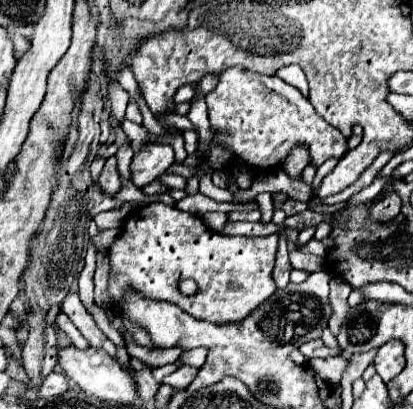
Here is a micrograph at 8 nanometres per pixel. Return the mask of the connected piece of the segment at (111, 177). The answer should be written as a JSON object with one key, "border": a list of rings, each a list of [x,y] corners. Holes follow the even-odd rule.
{"border":[[[112,156],[108,160],[106,160],[106,166],[104,166],[102,176],[100,176],[100,186],[102,186],[102,190],[104,190],[106,196],[114,196],[120,190],[120,174],[118,174],[116,158]],[[108,160],[110,160],[110,164],[108,164]]]}

